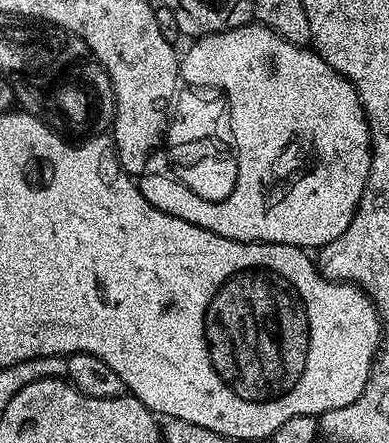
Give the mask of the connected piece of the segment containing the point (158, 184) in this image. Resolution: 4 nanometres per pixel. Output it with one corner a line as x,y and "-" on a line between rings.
285,39
284,47
266,45
258,49
258,53
250,61
240,57
240,51
238,51
238,55
214,55
208,61
202,61
198,67
204,71
204,75
212,75
220,79
220,85
226,85
226,89
236,91
236,110
231,121
233,127
236,127
236,139
240,139
240,151
244,154
244,164
240,166
240,187
236,187
236,195
232,195
228,203
219,203
219,205
200,203
200,199
192,199
192,195
188,195
184,187
176,187
176,183
167,183
166,174
152,173
152,191
148,193
146,201
150,201
154,209
162,209
162,213
182,217
182,221
190,221
210,233
218,233
227,239
237,239
240,243
281,243
301,249
319,249
325,247
330,241
342,237
342,233
346,233
346,225
350,225
356,207
360,204
365,187
368,186
372,160
372,138
368,128
368,118
364,116
364,110
360,104
360,92
354,89
352,81
339,75
324,58
316,54
315,50
299,47

